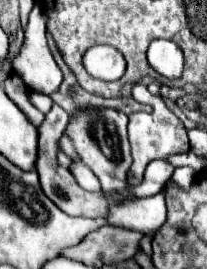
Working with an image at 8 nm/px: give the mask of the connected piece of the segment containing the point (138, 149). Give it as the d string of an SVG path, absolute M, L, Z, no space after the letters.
M162 100L158 102L158 108L154 108L150 114L146 114L146 112L130 114L128 116L127 129L130 146L132 146L132 158L134 158L130 174L128 174L130 186L136 186L136 184L142 182L146 164L150 160L154 160L154 158L166 158L170 154L182 154L182 152L190 150L184 124L166 108L166 104Z

